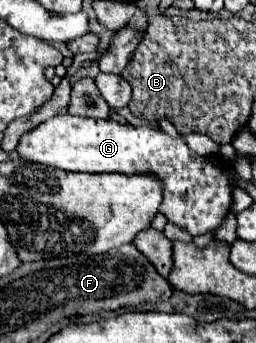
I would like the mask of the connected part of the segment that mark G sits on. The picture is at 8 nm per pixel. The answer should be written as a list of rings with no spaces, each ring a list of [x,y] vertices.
[[[60,113],[22,135],[16,151],[22,159],[64,171],[124,175],[152,173],[162,183],[164,197],[160,203],[160,213],[164,213],[170,223],[188,231],[192,237],[216,231],[232,205],[234,183],[230,183],[222,171],[226,161],[220,155],[198,155],[186,145],[184,135],[170,137],[158,127],[134,127],[120,125],[112,119],[90,119]]]

